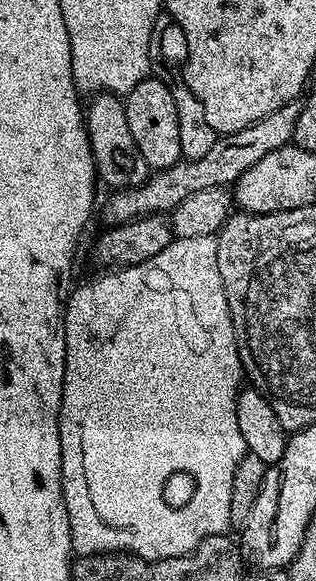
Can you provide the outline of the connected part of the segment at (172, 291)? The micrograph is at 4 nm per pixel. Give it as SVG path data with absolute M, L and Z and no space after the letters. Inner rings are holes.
M200 235L200 239L174 239L160 255L148 259L139 265L127 265L125 267L115 268L113 271L106 271L103 277L94 277L91 281L86 281L82 286L75 288L70 294L70 300L66 302L66 374L64 375L64 387L62 388L62 406L58 416L58 426L60 427L60 451L62 452L62 494L64 503L68 511L68 523L70 524L70 548L78 557L97 557L100 553L128 553L131 557L143 557L146 561L160 561L164 557L185 557L193 549L197 549L199 543L208 537L214 537L214 525L222 525L222 501L232 501L232 489L226 487L226 479L220 479L220 469L218 469L218 449L216 443L210 439L208 433L204 433L198 427L198 413L180 413L174 407L174 389L230 389L230 381L244 381L242 372L242 360L238 354L238 344L236 335L232 327L232 315L228 311L228 299L224 295L224 283L220 279L220 267L218 266L218 238ZM173 473L186 473L194 480L194 490L192 499L184 503L184 507L172 507L164 503L162 488L167 479Z

